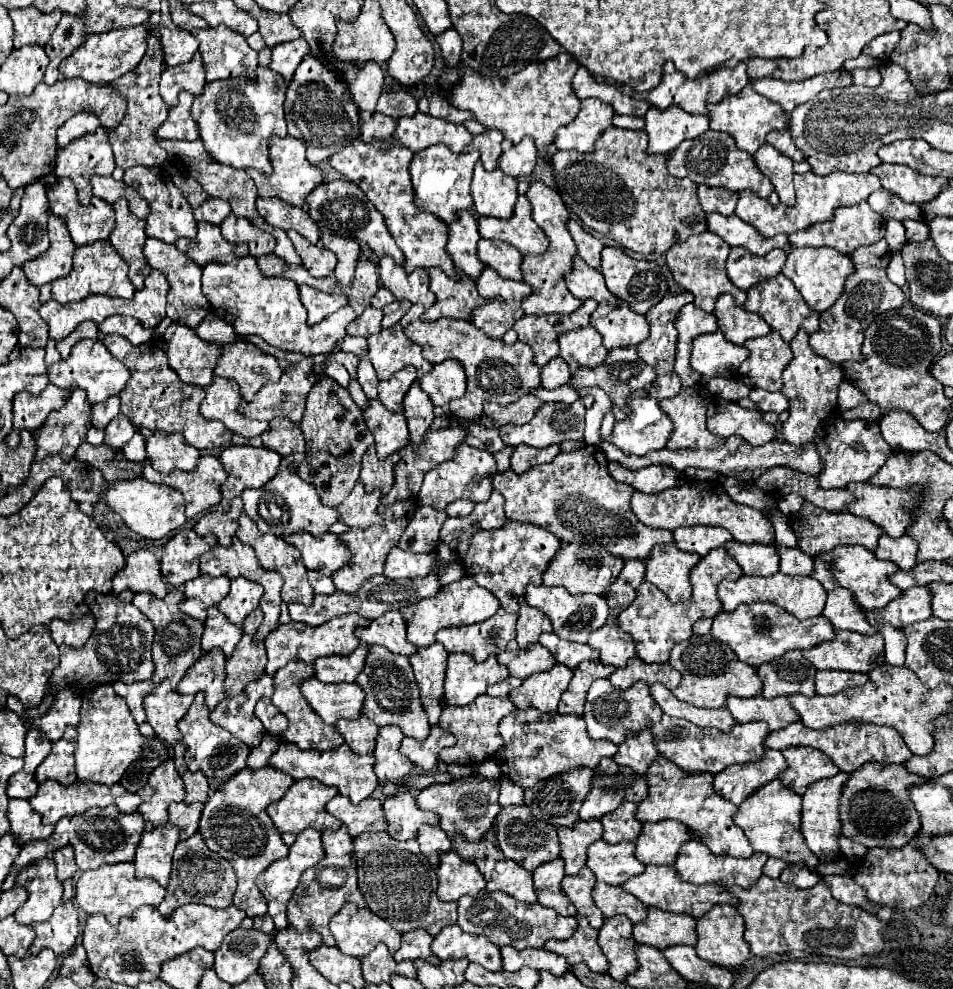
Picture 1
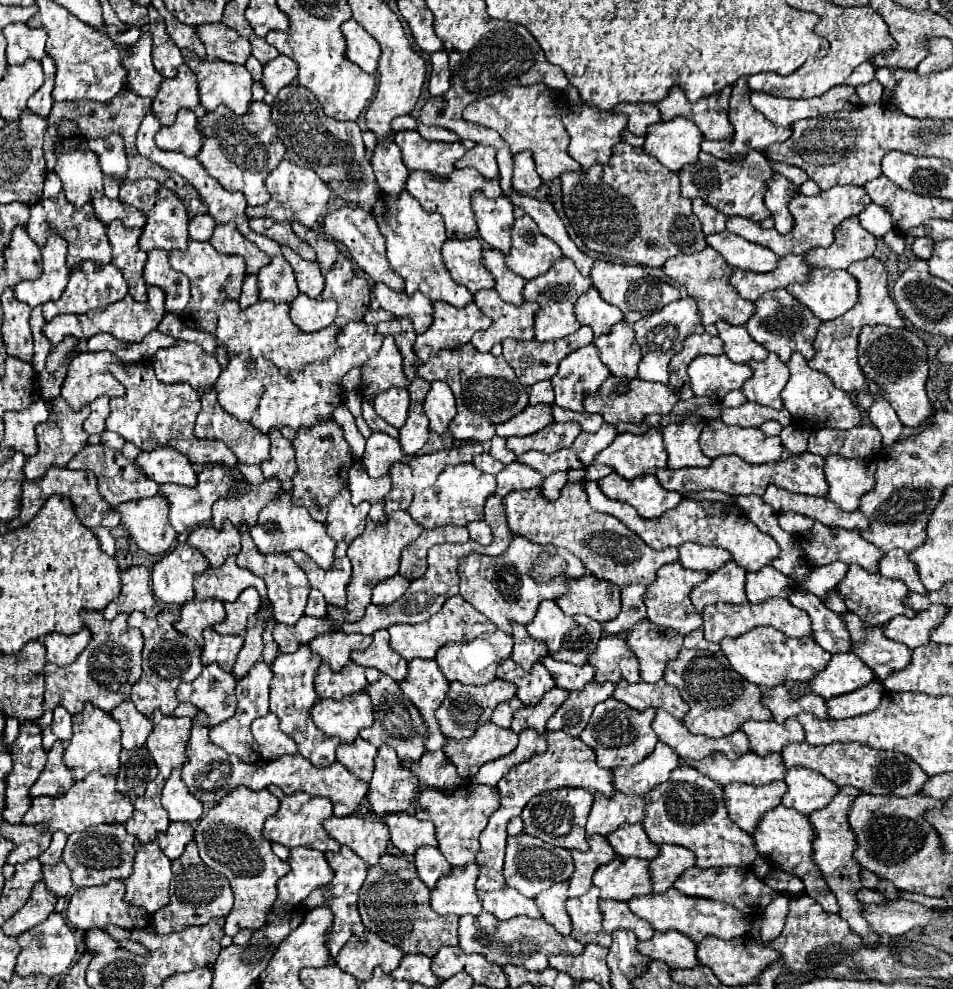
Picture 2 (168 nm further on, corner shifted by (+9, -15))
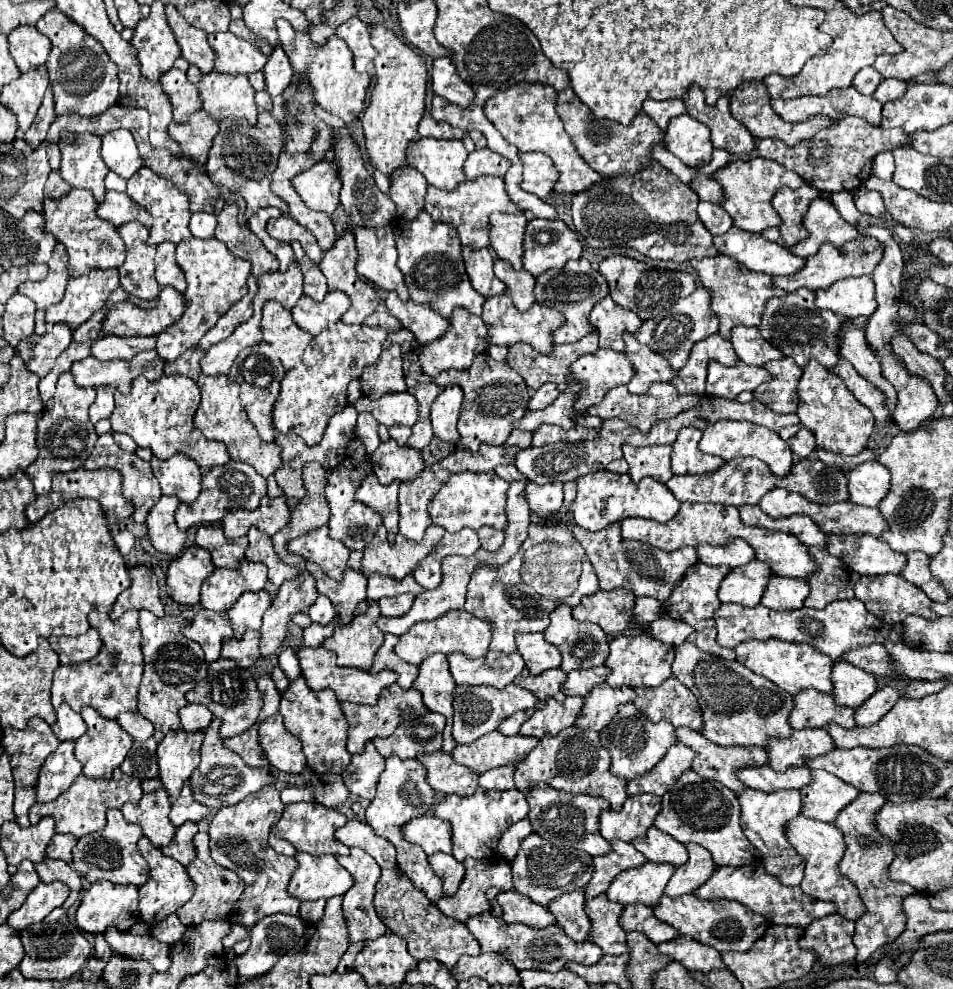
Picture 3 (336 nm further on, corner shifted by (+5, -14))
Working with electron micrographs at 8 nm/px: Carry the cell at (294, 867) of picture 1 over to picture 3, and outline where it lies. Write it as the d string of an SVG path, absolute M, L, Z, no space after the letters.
M296 852L294 858L298 860L298 870L292 874L288 894L302 902L346 894L354 884L350 872L330 854L310 856L306 852Z

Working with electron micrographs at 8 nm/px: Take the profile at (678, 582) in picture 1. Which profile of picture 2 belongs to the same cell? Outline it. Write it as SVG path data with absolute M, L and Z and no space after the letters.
M668 563L668 565L660 567L660 573L656 573L656 581L652 581L648 585L646 595L644 595L648 619L652 619L652 623L656 623L656 625L676 629L680 635L688 635L690 631L700 629L702 627L702 615L690 603L690 591L706 575L708 575L706 571L692 571L692 569L682 567L680 563Z

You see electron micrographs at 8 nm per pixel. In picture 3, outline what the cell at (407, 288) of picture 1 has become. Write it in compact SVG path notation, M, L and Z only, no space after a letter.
M388 292L386 306L388 312L400 320L400 326L408 328L422 346L442 338L450 328L450 322L438 316L438 312L434 312L430 306L416 304L412 300L402 302L396 292Z

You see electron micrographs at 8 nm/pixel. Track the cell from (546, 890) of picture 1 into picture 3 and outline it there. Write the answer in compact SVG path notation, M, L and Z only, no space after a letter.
M580 888L580 890L574 890L570 894L556 898L548 906L558 926L562 926L564 932L576 942L584 942L590 932L590 920L584 912L584 904L586 904L586 896L584 896L584 890Z

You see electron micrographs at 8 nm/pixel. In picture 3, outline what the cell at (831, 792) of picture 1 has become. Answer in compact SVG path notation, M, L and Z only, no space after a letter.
M862 792L852 804L846 806L846 810L838 814L834 822L846 838L846 854L844 860L840 862L840 872L854 882L854 886L860 892L860 898L866 904L866 914L856 920L856 932L854 932L858 962L866 962L876 950L880 950L888 942L894 942L902 934L906 924L902 900L910 894L916 894L912 886L894 882L888 876L888 866L892 864L896 850L894 850L894 842L890 838L884 838L876 830L876 814L884 804L886 804L884 796Z

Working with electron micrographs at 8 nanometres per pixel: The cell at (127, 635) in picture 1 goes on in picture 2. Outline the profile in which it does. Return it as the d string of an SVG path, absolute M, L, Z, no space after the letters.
M84 611L84 625L92 633L92 641L88 647L78 655L78 659L68 667L56 667L46 665L44 677L46 677L46 691L44 691L44 713L42 719L36 719L38 727L48 727L52 721L52 711L56 705L62 705L68 709L68 713L80 713L84 703L90 701L96 707L110 711L122 701L130 699L130 689L142 675L140 667L140 653L144 647L144 639L138 629L132 629L126 625L128 615L120 613L116 619L108 621L104 619L102 611Z

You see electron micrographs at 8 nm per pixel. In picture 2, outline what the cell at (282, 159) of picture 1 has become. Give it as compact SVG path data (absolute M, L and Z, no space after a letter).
M284 159L280 165L268 173L266 187L272 199L260 207L246 207L246 215L252 217L270 217L274 221L300 221L306 227L312 227L320 217L326 215L326 203L330 197L330 189L320 177L306 167L298 167L296 163Z

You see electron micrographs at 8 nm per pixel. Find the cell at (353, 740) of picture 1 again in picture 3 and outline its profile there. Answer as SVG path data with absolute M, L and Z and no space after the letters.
M366 742L366 750L362 754L352 756L350 766L342 774L342 780L354 796L372 800L382 772L384 772L384 758L376 752L376 746L372 742Z

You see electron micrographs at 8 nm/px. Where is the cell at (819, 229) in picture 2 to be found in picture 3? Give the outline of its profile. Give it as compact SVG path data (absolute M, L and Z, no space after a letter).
M824 198L812 200L804 216L804 228L810 234L808 240L790 248L792 254L798 254L802 258L816 254L824 242L830 242L832 246L840 248L846 242L858 238L858 230L840 216L840 212L834 208L830 200Z

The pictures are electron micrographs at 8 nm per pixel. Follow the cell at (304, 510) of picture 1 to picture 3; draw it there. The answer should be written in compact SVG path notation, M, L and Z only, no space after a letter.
M326 526L320 530L314 530L312 534L306 534L306 536L292 540L288 544L288 550L318 564L320 570L326 576L334 578L336 582L344 576L346 562L350 556L350 550L342 542L336 542L334 538L328 536Z

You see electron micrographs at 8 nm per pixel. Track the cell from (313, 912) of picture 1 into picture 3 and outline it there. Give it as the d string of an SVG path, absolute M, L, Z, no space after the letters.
M352 848L348 856L336 856L336 860L354 878L354 886L344 894L344 918L348 922L350 940L352 942L366 942L366 940L374 940L374 938L382 936L386 932L386 926L378 918L378 914L374 910L374 902L372 902L374 900L374 892L376 892L376 884L380 880L380 866L376 864L376 860L370 854L366 854L360 848Z

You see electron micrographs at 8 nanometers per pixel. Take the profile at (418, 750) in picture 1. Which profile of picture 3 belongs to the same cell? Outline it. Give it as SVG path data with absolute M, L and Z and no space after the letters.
M448 752L420 754L418 760L426 766L428 782L436 792L466 796L478 790L478 774L464 768L462 764L456 764L452 760L452 754Z

